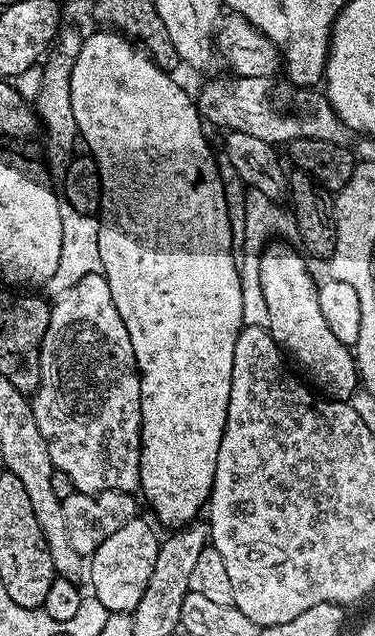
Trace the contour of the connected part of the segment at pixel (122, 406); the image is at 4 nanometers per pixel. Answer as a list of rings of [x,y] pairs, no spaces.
[[[103,274],[82,277],[82,281],[78,281],[78,285],[74,285],[74,289],[66,289],[66,293],[59,296],[59,298],[51,304],[51,309],[50,325],[46,325],[46,335],[42,337],[42,345],[40,346],[40,384],[38,385],[38,389],[31,396],[30,402],[32,404],[32,412],[34,413],[34,421],[38,421],[38,429],[42,429],[42,437],[50,449],[53,468],[66,473],[67,476],[70,477],[70,480],[72,480],[75,490],[81,491],[82,493],[97,495],[103,491],[135,492],[140,486],[140,422],[142,421],[142,413],[140,412],[140,370],[136,368],[134,345],[130,345],[130,333],[126,333],[126,325],[122,321],[122,317],[118,317],[118,309],[114,309],[114,297],[110,297],[110,285],[104,280]]]

